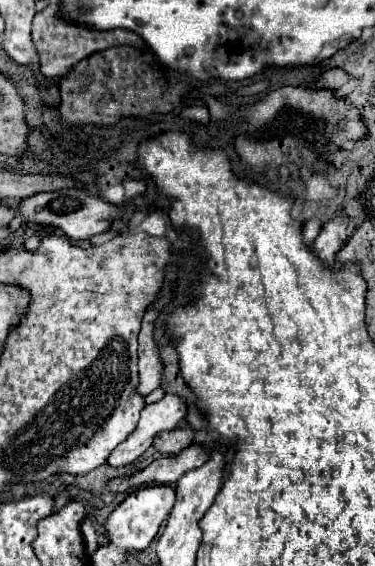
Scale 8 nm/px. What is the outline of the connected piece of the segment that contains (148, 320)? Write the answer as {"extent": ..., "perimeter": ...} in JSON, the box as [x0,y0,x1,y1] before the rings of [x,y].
{"extent":[138,310,162,396],"perimeter":[[[148,310],[142,320],[142,330],[138,336],[138,370],[140,370],[140,394],[148,396],[154,388],[162,384],[162,358],[154,340],[154,322],[158,320],[160,310]]]}

